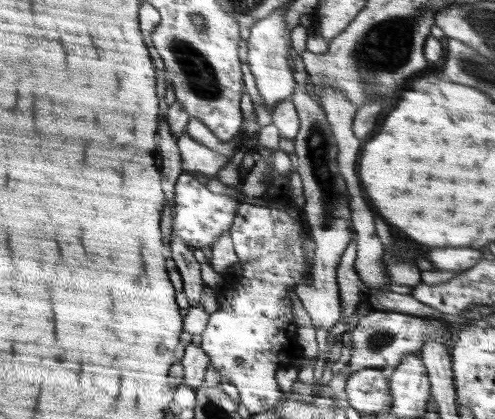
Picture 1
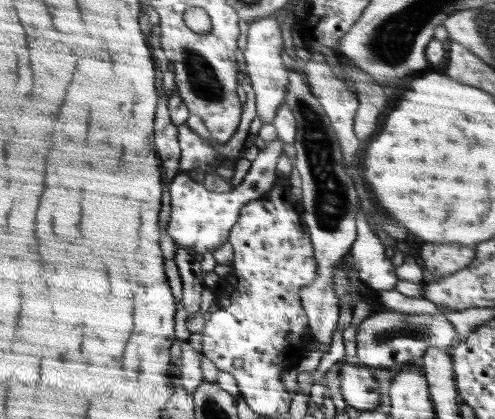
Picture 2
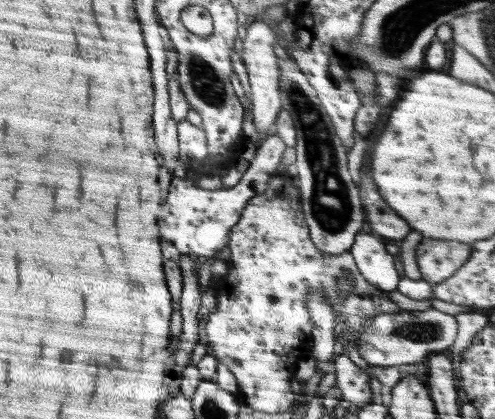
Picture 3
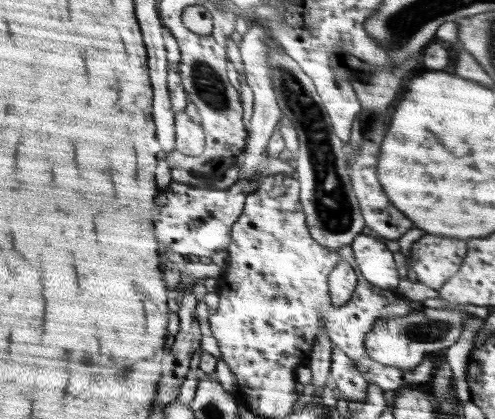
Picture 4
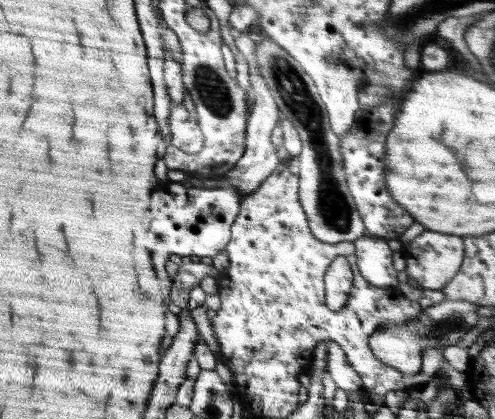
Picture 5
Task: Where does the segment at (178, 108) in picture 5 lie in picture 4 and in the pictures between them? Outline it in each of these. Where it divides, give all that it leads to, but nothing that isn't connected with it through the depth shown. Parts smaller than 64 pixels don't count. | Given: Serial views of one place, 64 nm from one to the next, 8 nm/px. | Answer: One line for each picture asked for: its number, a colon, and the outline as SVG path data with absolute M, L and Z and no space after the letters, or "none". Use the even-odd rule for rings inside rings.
4: M177 112L177 152L185 156L203 156L207 150L207 132L201 122L193 122L185 112Z

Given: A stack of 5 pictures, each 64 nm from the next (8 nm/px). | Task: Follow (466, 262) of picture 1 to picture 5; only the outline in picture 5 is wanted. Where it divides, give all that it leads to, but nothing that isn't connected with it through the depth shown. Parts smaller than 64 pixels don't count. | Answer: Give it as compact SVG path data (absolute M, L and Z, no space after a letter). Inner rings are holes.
M427 230L421 236L417 236L413 242L409 242L407 248L403 248L403 256L407 262L405 264L407 276L415 278L423 290L443 290L463 268L467 248L463 238L455 234L439 234L439 232Z

